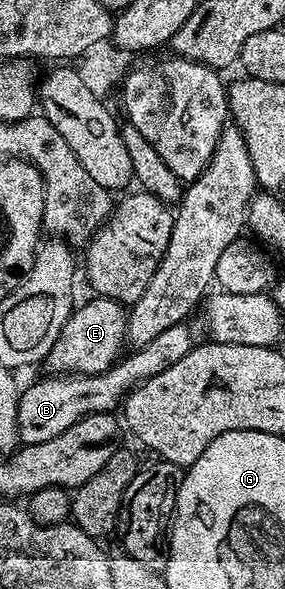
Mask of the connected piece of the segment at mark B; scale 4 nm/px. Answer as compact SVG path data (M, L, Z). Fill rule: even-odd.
M182 322L165 329L165 333L153 337L153 341L149 341L149 345L134 348L130 352L132 355L130 353L124 354L114 367L110 367L108 371L102 371L100 375L51 373L48 374L48 379L39 379L32 387L24 386L19 397L19 408L17 409L20 444L53 441L53 437L61 437L61 433L65 433L65 429L69 429L78 419L84 419L87 415L92 415L94 411L114 412L138 383L144 383L149 377L157 377L157 373L169 369L169 365L181 361L181 357L185 357L185 353L189 353L195 348L197 338L195 339L194 333L187 326L186 322Z

